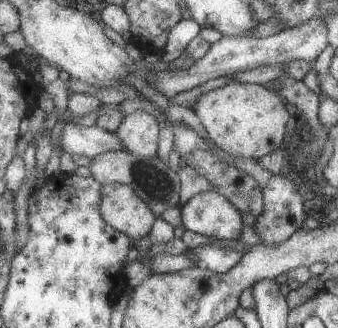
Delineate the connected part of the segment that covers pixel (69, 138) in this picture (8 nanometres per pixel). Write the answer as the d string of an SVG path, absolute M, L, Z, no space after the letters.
M65 123L59 133L59 147L70 156L90 158L110 150L123 150L123 145L114 132L103 131L96 125L81 126L75 123Z

